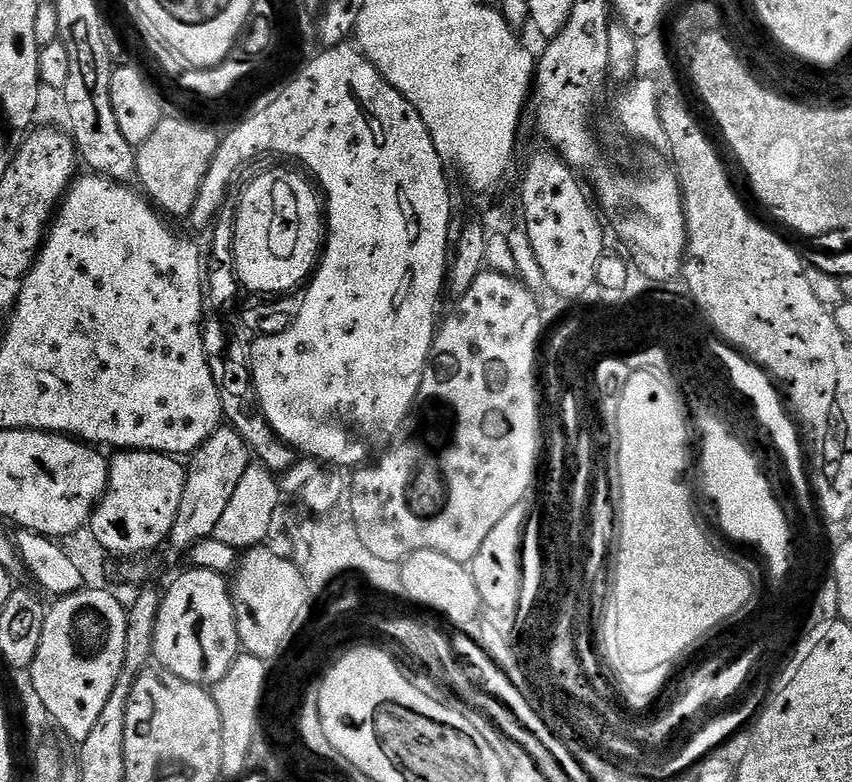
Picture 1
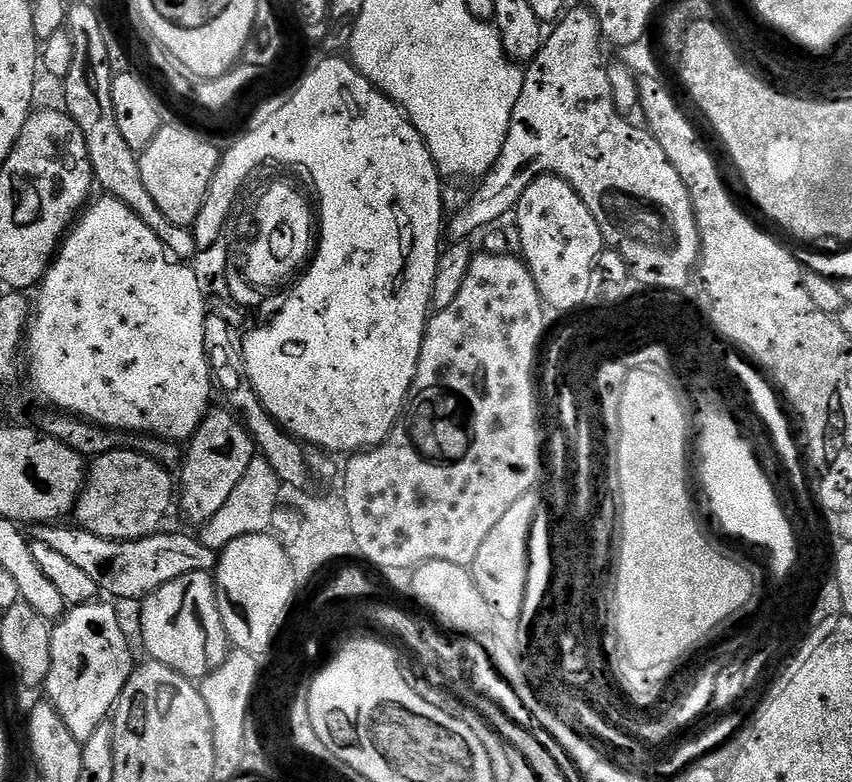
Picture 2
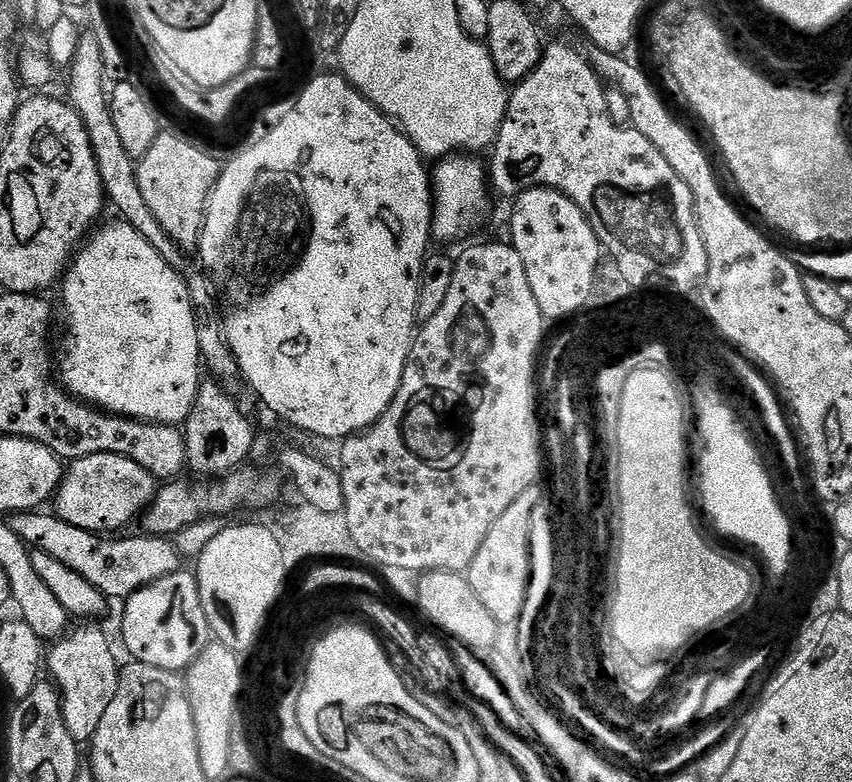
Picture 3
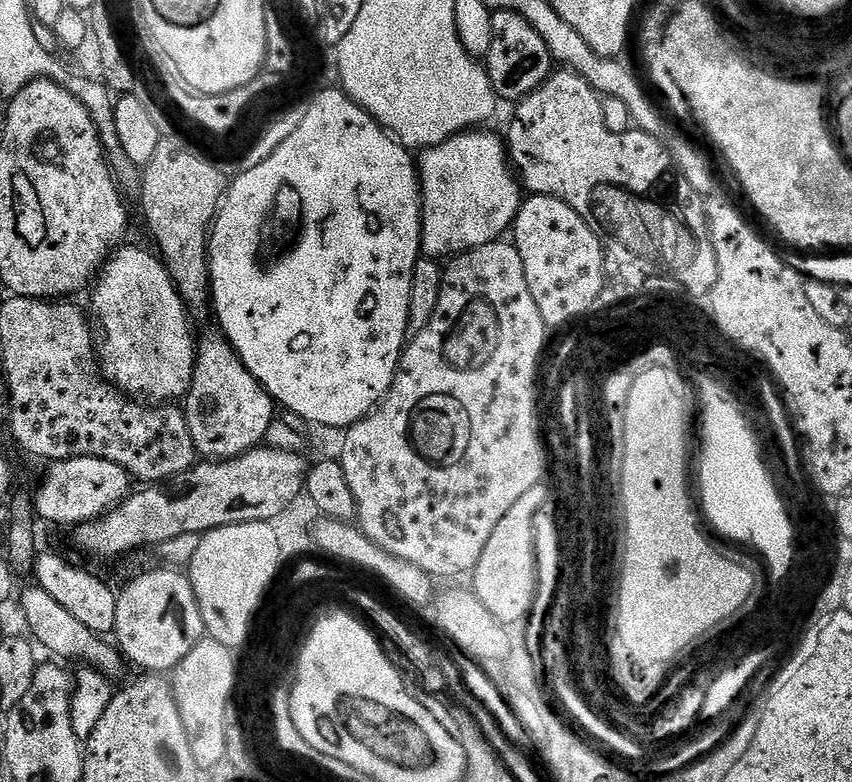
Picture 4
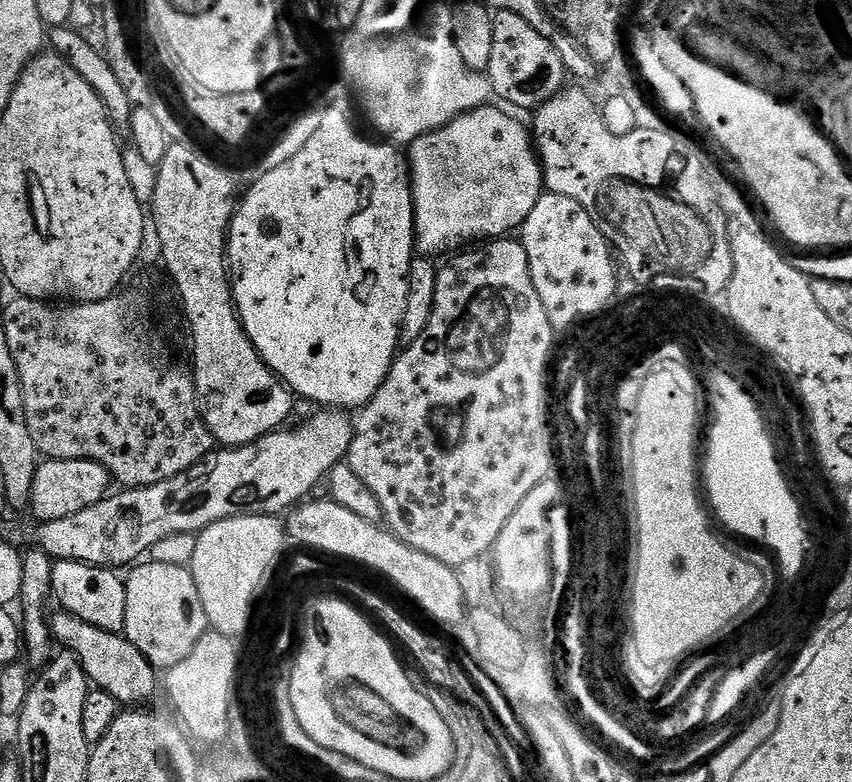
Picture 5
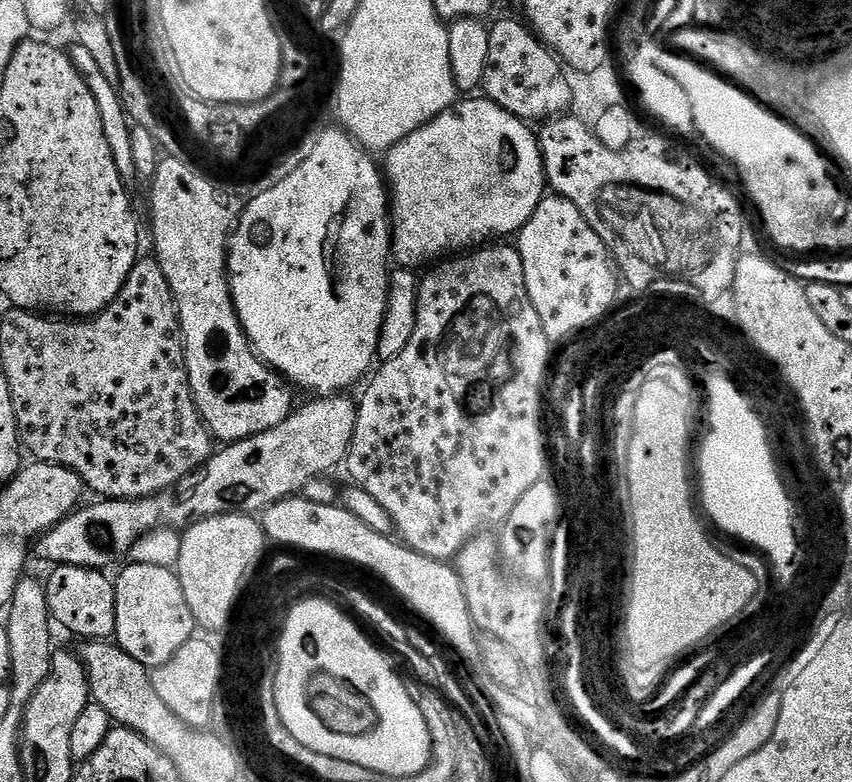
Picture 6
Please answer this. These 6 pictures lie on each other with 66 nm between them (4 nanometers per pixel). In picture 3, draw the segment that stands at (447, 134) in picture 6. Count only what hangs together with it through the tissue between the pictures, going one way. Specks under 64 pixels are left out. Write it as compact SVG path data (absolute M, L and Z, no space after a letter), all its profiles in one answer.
M457 154L445 156L431 169L430 179L432 181L432 234L439 240L464 240L484 219L488 212L488 192L490 193L490 176L486 171L486 164L472 154Z

